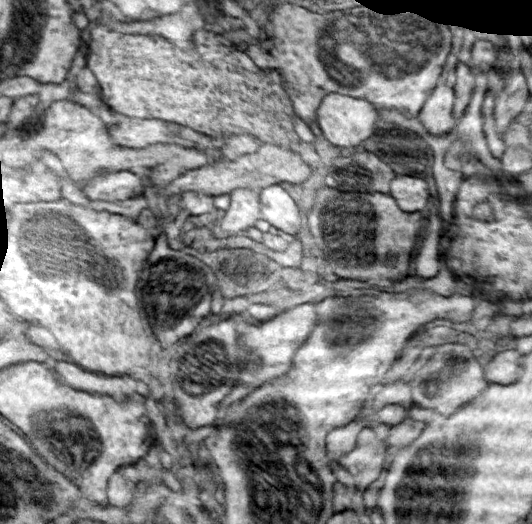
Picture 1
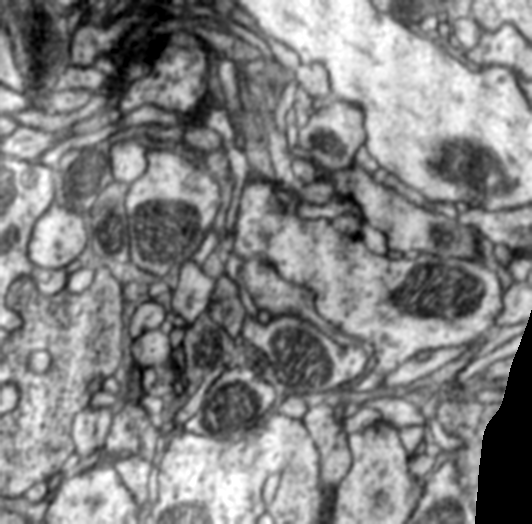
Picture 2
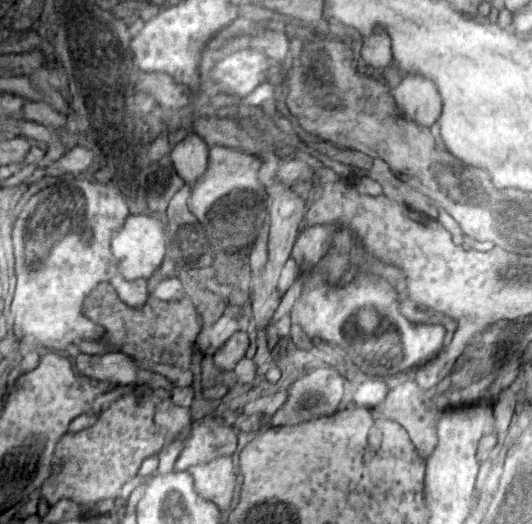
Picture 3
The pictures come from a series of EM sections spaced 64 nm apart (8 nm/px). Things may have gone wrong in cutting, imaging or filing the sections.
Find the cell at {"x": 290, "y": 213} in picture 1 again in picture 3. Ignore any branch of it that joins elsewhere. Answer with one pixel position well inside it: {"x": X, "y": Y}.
{"x": 211, "y": 339}

